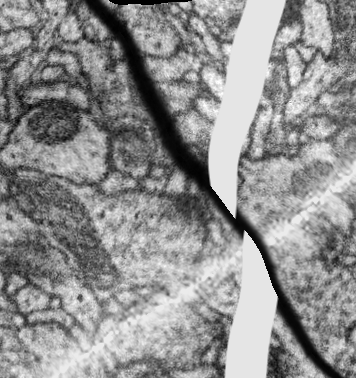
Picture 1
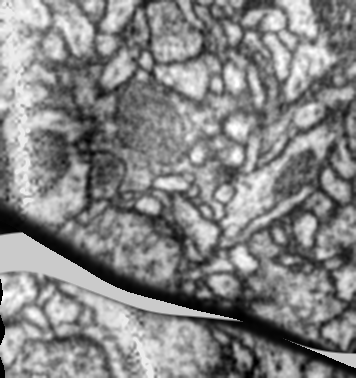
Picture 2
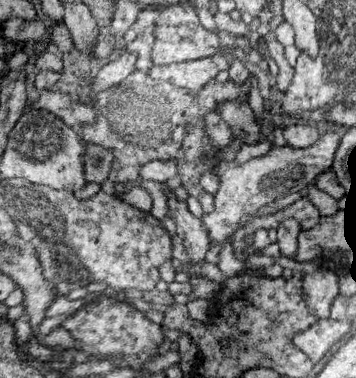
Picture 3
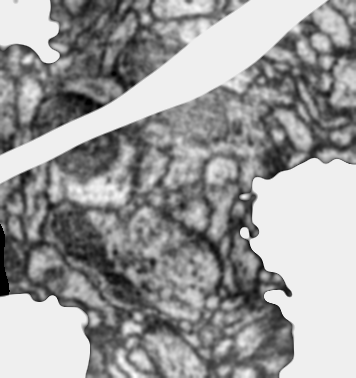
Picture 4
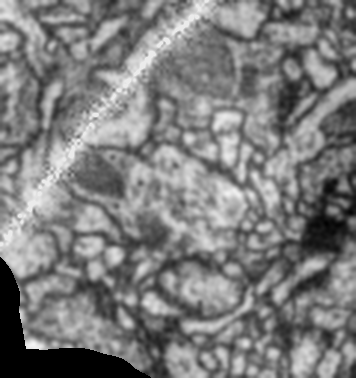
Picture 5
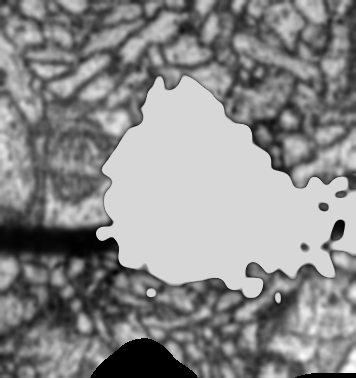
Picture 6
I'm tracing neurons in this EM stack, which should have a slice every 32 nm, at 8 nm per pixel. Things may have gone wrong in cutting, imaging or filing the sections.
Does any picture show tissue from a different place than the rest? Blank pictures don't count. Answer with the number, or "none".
none

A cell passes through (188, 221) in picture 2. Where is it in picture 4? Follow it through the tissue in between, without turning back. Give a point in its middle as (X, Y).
(247, 263)

